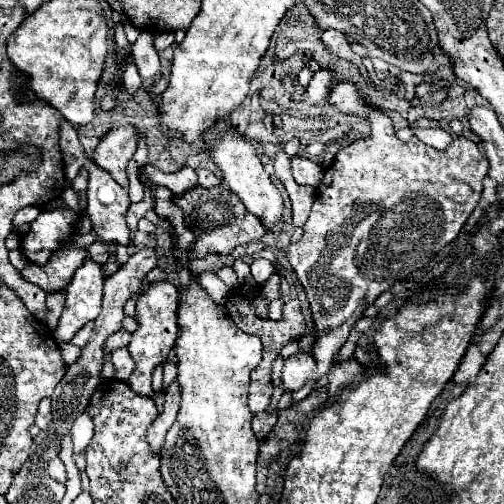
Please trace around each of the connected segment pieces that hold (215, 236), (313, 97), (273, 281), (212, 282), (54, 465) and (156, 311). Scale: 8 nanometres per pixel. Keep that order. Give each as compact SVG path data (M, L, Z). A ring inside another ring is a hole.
M223 184L215 188L195 186L187 190L181 198L177 198L177 204L181 206L187 218L185 220L187 226L197 234L197 250L193 252L193 258L205 258L209 252L231 254L237 246L255 242L267 234L267 228L263 226L263 222L257 216L245 212L245 206L239 202L237 194L233 194Z
M319 68L319 70L313 74L313 78L311 78L307 90L303 92L303 104L305 104L305 106L323 104L325 98L329 96L329 92L331 92L331 90L329 90L331 78L333 78L333 72L331 72L331 70Z
M273 274L273 276L267 280L267 284L265 284L265 286L261 286L261 294L263 294L269 302L271 302L273 298L279 298L279 296L281 296L277 280L281 280L281 278L279 278L279 274Z
M203 272L197 276L201 286L205 286L205 292L215 300L215 302L221 302L225 304L229 300L229 288L211 272Z
M53 458L53 460L49 460L49 464L47 464L47 472L49 472L49 476L51 476L53 480L65 484L65 480L67 480L67 472L65 472L65 464L61 462L61 458Z
M167 280L153 282L143 294L137 296L135 308L137 308L137 330L133 332L133 338L131 338L131 342L127 346L131 358L135 360L135 370L129 376L127 384L129 384L129 388L133 392L151 398L155 394L152 387L153 370L155 370L155 366L159 366L159 364L163 364L167 360L169 352L173 350L173 342L177 340L177 288L173 284L169 284Z

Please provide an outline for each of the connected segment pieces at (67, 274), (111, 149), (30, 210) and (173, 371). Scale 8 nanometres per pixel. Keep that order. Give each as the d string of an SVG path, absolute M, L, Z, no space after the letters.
M63 248L61 254L53 254L53 260L49 260L47 266L27 264L21 270L21 276L45 292L59 292L67 288L75 270L81 268L85 260L89 260L85 248Z
M123 126L117 130L111 130L97 146L93 160L95 164L99 164L99 168L107 170L113 180L127 188L129 180L127 180L127 164L133 158L137 150L137 132L133 126Z
M27 206L17 212L14 216L12 225L13 228L18 228L19 226L27 223L31 223L40 214L40 208L38 206Z
M172 361L163 364L163 388L168 389L170 384L177 378L177 365Z

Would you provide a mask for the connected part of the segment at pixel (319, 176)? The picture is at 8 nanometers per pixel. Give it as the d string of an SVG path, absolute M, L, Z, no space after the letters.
M291 158L291 172L297 184L307 184L317 188L323 180L323 168L309 158Z

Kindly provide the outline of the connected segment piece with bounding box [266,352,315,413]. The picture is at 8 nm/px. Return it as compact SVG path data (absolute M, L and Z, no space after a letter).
M297 352L295 356L289 356L285 360L285 366L281 370L281 384L273 386L273 395L267 412L278 412L278 402L285 392L299 390L305 386L305 378L315 370L313 356L309 352Z

